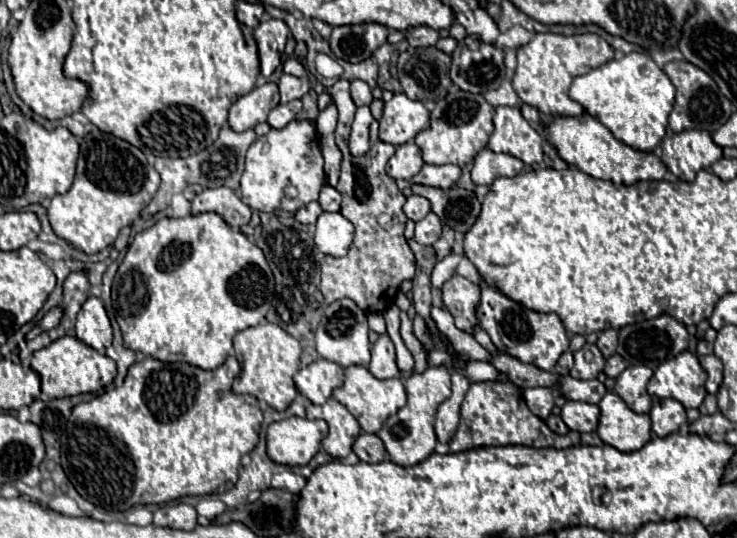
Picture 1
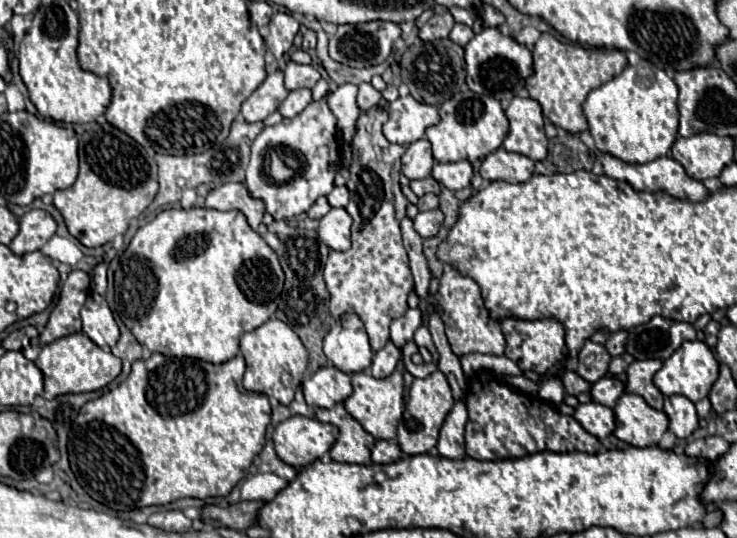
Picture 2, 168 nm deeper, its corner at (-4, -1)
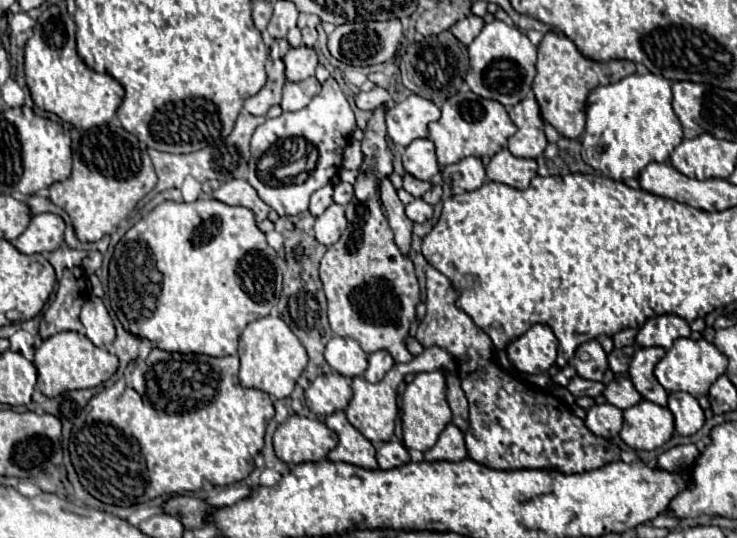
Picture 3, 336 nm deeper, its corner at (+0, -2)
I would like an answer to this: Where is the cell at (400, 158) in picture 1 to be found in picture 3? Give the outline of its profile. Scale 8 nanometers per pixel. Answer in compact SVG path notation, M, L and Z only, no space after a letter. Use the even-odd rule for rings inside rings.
M428 138L414 140L402 154L402 162L408 174L418 180L430 180L440 172L440 164L436 160L434 144Z

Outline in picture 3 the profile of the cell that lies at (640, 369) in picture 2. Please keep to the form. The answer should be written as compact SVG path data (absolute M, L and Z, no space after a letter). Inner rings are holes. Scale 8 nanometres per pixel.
M640 348L630 364L630 378L636 386L636 390L650 402L658 404L658 406L666 406L668 400L668 392L658 384L656 376L654 376L654 366L656 362L666 354L664 348Z

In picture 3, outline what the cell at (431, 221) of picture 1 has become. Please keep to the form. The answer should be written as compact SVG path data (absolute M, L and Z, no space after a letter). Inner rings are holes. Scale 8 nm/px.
M414 198L414 202L406 206L406 216L412 222L426 222L428 218L432 218L432 206L422 198Z

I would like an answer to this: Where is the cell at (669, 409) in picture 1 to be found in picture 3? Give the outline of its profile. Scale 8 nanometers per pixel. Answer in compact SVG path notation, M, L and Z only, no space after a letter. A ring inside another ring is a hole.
M672 392L668 396L668 408L674 414L676 430L682 436L690 436L698 432L704 424L704 412L694 396L688 392Z

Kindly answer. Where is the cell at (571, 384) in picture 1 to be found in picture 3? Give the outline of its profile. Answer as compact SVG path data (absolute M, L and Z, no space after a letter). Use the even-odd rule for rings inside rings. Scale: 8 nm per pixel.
M624 376L614 378L614 380L606 386L604 396L606 396L606 400L608 400L610 404L614 404L614 406L620 408L620 410L632 408L634 404L640 404L640 402L642 402L642 396L640 396L640 392L634 388L632 380L630 380L630 378L624 378Z

